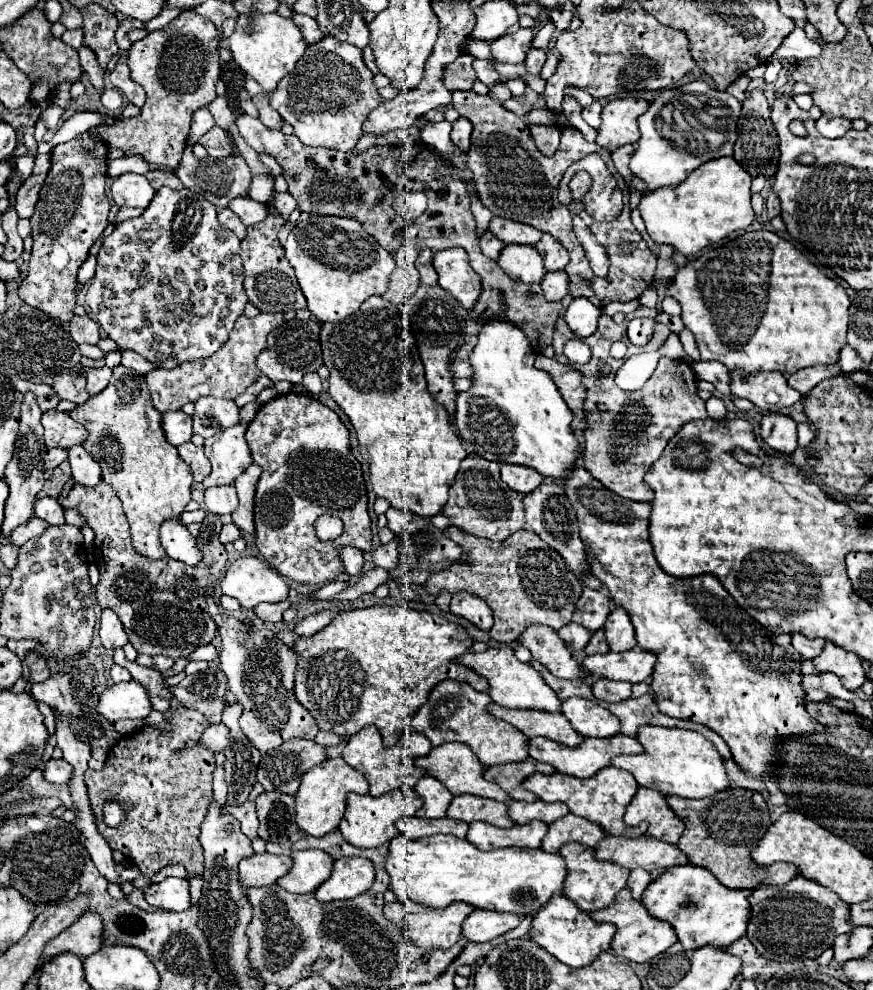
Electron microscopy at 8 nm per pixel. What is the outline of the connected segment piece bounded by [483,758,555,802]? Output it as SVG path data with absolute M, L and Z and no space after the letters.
M523 760L523 762L511 762L511 764L499 764L499 766L491 766L485 770L485 780L497 782L511 800L523 800L523 802L533 802L535 796L533 792L525 790L521 786L521 782L535 772L543 772L543 774L553 774L555 768L551 768L551 764L543 764L537 760Z

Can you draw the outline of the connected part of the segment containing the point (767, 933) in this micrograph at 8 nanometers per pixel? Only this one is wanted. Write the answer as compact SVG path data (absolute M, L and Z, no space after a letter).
M795 876L783 886L757 884L751 890L747 938L753 942L757 952L769 960L815 960L833 946L833 936L851 932L853 926L847 922L847 916L849 906L841 902L835 892L821 888L803 876Z

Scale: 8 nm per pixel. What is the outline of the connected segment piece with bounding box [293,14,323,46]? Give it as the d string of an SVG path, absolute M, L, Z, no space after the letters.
M293 14L293 22L297 24L297 28L303 34L303 40L307 42L307 46L319 42L323 38L323 32L319 30L319 24L311 18L311 16L303 16L303 14Z

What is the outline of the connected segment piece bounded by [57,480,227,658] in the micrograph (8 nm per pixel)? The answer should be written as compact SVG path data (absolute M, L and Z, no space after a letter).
M99 482L95 488L85 488L75 484L67 496L59 494L59 504L63 508L77 508L85 518L89 528L95 532L95 564L99 568L99 584L95 588L95 596L99 600L101 608L111 608L119 620L123 622L123 628L129 636L129 642L139 654L163 654L171 658L185 658L189 656L195 648L211 644L217 626L207 614L207 594L215 586L215 582L221 578L223 568L227 564L227 552L225 546L219 542L219 532L221 532L221 520L215 514L207 514L201 522L197 522L197 548L203 552L203 562L199 566L187 566L179 560L173 558L163 558L163 560L149 560L141 554L137 554L131 546L129 538L129 524L121 508L121 500L113 492L113 488L107 482Z

